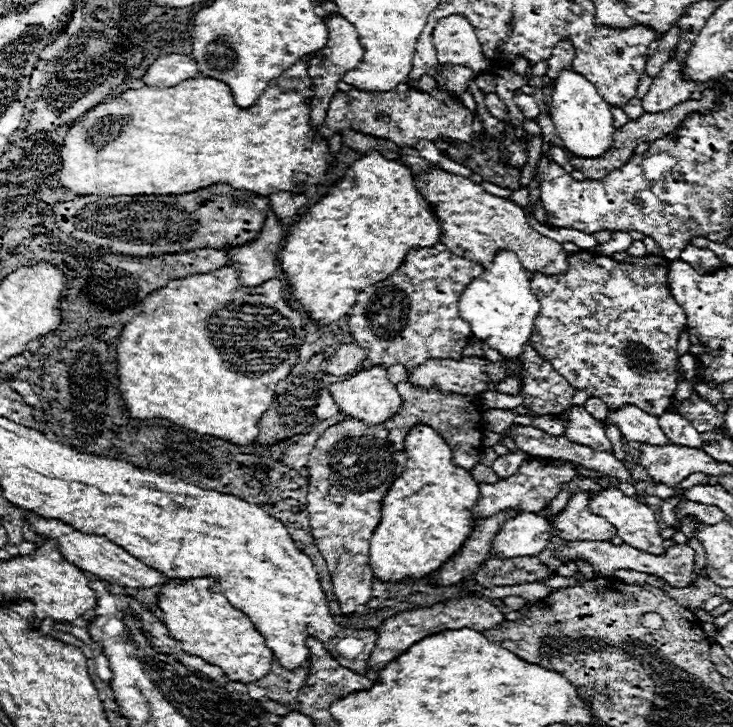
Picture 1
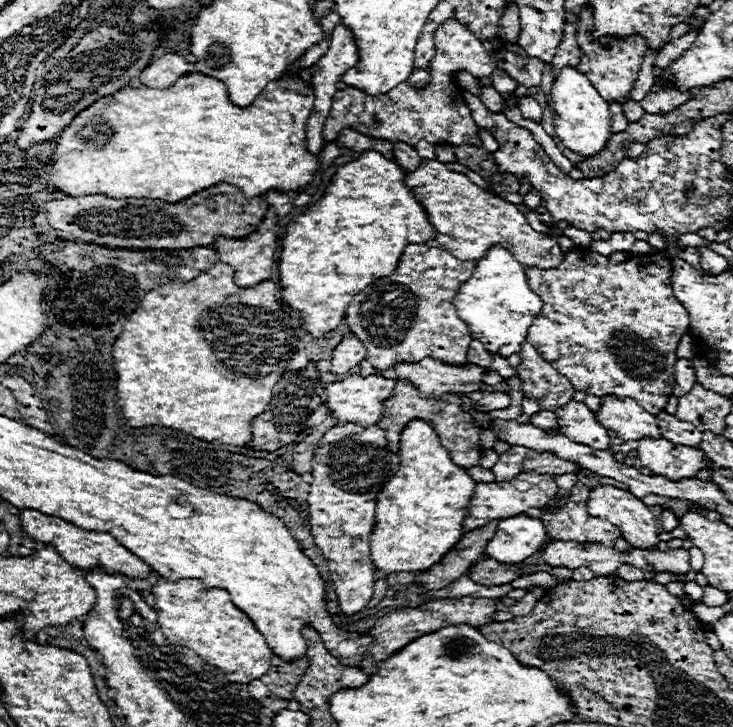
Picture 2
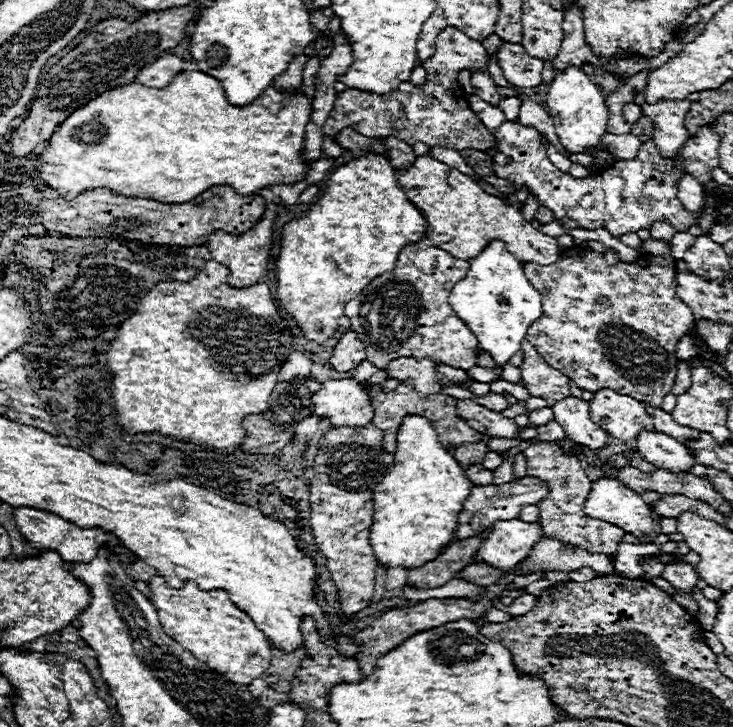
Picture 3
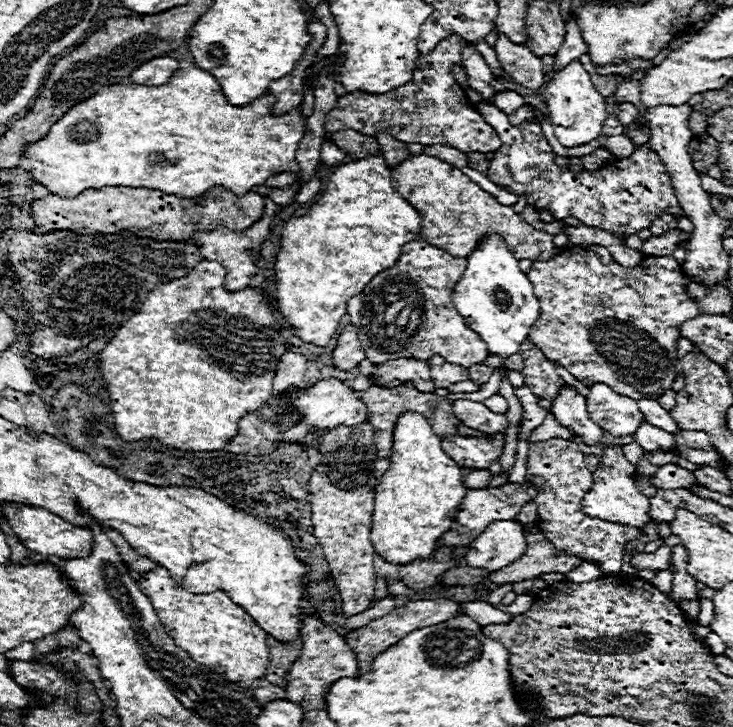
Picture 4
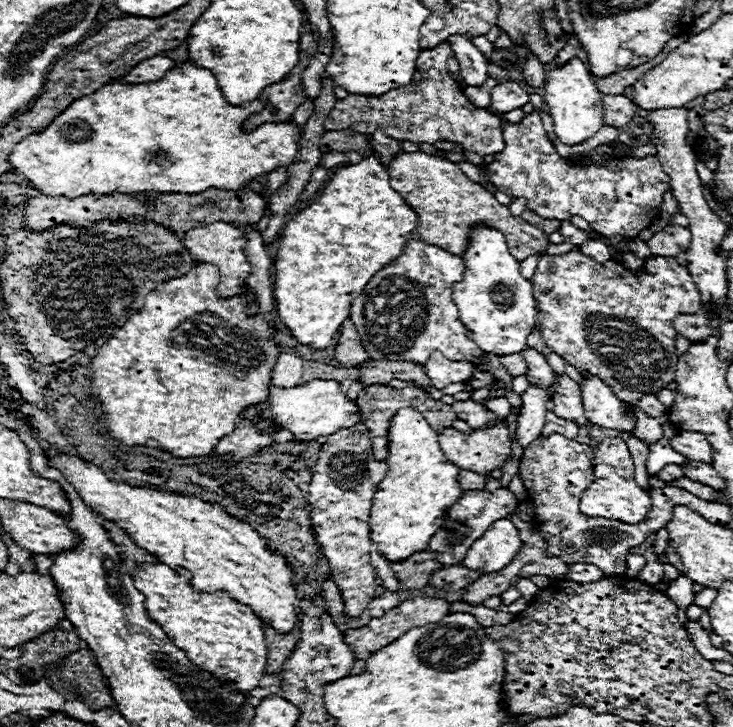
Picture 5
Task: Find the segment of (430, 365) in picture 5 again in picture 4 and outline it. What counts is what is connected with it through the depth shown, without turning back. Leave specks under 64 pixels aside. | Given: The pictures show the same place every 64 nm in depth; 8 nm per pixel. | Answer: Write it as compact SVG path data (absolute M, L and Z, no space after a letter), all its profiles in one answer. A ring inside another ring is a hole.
M438 354L432 356L428 362L430 362L430 376L432 376L436 388L448 388L450 384L468 380L468 368L464 368L460 364L450 364Z

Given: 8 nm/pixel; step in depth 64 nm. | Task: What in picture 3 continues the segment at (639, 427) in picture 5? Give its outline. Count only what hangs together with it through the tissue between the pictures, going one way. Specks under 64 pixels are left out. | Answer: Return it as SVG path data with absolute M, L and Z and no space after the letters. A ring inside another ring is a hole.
M642 430L636 438L636 450L656 468L670 468L672 472L688 472L694 464L692 454L684 444L674 440L672 436L656 430Z

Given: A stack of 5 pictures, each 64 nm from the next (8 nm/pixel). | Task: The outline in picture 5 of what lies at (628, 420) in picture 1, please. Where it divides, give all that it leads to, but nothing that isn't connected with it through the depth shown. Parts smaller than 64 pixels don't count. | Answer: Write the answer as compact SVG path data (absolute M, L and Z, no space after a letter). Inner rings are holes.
M584 374L580 384L582 392L582 404L584 404L584 416L598 426L604 428L616 428L622 432L634 430L634 416L622 414L622 400L614 396L610 386L606 386L600 378Z

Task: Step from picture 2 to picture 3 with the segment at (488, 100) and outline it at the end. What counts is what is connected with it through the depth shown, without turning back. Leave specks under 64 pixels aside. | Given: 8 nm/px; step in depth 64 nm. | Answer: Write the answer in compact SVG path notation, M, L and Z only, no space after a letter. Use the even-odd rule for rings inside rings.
M474 70L472 72L472 86L476 88L474 94L480 96L482 100L486 100L488 104L498 104L502 100L502 96L496 92L496 84L494 84L488 70Z

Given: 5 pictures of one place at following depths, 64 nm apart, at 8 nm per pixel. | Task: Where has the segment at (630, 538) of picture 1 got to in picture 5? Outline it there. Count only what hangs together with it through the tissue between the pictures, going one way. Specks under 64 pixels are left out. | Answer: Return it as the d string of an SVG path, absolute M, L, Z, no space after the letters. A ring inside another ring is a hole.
M620 436L604 438L594 450L594 476L596 480L586 488L580 498L580 510L586 516L600 516L610 520L622 520L628 524L642 522L652 506L650 494L644 492L634 480L634 460L628 452L626 442Z

